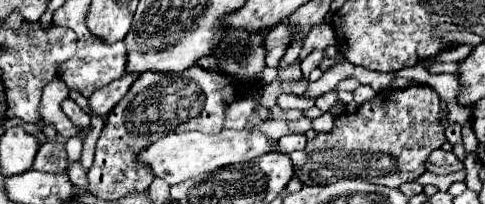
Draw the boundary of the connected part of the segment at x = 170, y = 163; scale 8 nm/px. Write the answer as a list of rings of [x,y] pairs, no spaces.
[[[253,128],[219,130],[219,132],[213,132],[213,134],[207,134],[207,132],[175,132],[175,134],[167,134],[165,138],[153,142],[145,152],[139,154],[139,160],[149,164],[153,174],[163,178],[171,186],[171,184],[183,182],[187,178],[205,174],[205,172],[221,168],[221,166],[253,160],[261,154],[269,154],[273,150],[275,150],[275,140],[267,138],[263,132],[253,130]]]

